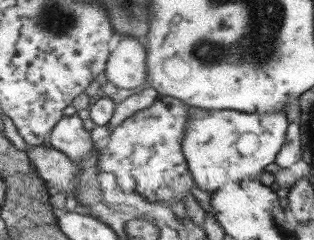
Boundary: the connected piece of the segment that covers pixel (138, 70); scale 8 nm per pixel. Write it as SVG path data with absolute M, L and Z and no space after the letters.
M121 36L119 43L111 48L109 61L104 73L107 79L118 88L133 90L147 89L148 84L147 53L139 38Z

